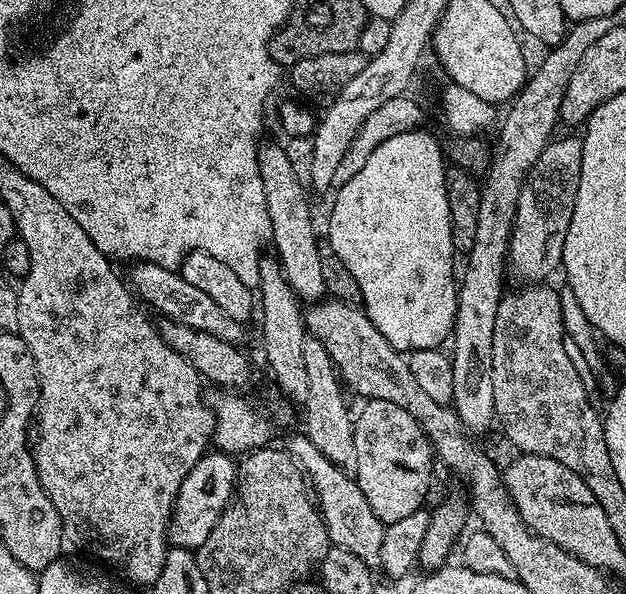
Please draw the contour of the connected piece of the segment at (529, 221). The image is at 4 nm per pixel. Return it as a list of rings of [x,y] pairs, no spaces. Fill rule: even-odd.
[[[555,137],[547,142],[544,152],[532,164],[522,184],[518,204],[514,207],[514,231],[510,233],[508,266],[511,271],[523,274],[526,280],[538,284],[562,265],[564,240],[572,212],[576,208],[576,192],[580,188],[580,160],[582,139]]]

